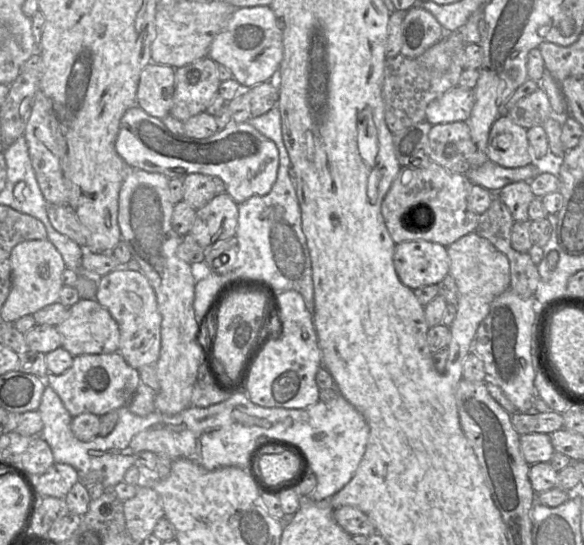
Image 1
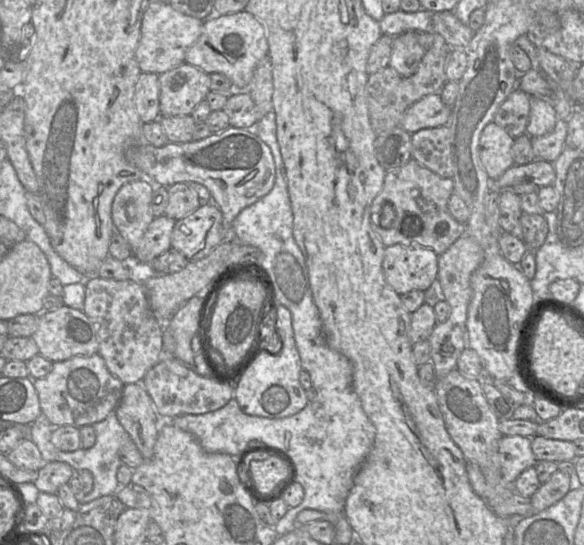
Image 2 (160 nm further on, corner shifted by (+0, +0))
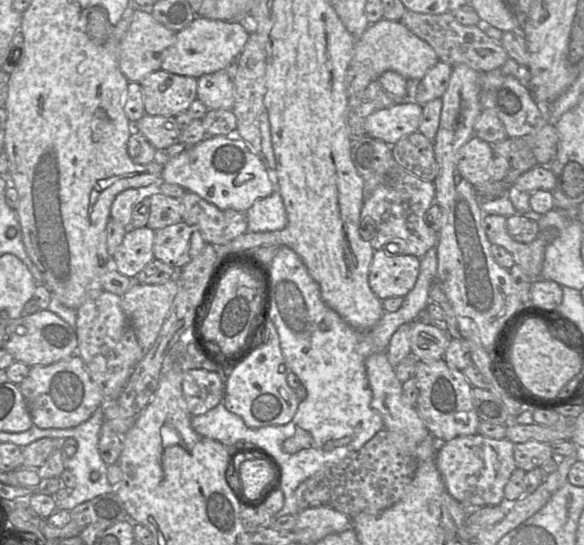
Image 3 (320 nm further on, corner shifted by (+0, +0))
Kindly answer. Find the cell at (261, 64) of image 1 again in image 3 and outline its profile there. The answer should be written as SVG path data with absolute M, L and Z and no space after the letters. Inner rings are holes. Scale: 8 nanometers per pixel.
M198 16L176 33L174 44L162 54L160 69L198 79L202 75L231 68L241 54L249 35L240 22Z

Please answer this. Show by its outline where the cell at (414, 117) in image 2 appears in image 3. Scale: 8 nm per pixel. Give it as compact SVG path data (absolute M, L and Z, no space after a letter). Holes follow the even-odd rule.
M409 100L380 109L365 119L366 134L389 145L418 132L423 106Z

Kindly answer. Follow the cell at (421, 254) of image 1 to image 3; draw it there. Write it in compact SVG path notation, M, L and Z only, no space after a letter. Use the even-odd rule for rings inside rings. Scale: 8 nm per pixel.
M383 250L374 252L369 268L369 285L374 294L384 300L391 297L405 297L415 286L420 273L420 258L413 255L387 255Z

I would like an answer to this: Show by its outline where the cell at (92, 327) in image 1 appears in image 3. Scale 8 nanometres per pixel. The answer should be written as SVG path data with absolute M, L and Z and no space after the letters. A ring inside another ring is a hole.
M48 309L10 320L6 322L5 330L6 341L3 348L13 356L15 361L29 367L50 365L77 352L76 330Z

